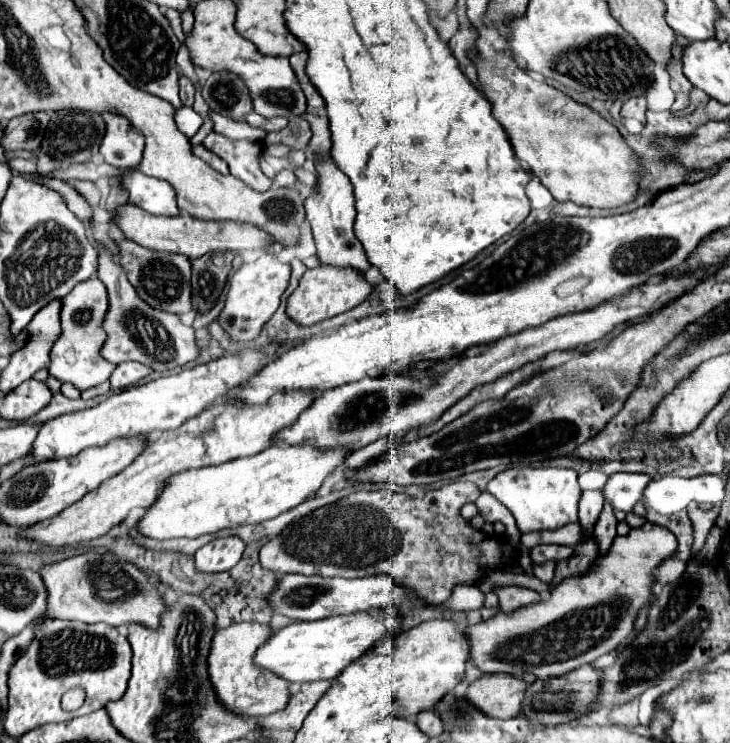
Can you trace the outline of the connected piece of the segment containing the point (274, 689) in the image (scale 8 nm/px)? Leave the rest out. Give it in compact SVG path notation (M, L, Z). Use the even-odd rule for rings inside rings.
M238 623L230 625L226 629L220 629L212 637L210 653L208 653L208 673L210 683L214 685L214 693L218 697L218 703L234 713L240 713L242 717L262 717L270 715L274 711L280 711L286 707L290 699L290 683L276 677L274 673L260 671L252 663L252 655L262 645L262 641L268 639L270 627L258 625L258 623Z

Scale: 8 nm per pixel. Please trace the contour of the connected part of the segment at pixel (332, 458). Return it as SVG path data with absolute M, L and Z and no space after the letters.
M272 445L270 449L264 449L264 453L256 453L250 457L238 457L234 461L226 461L222 465L210 465L210 467L202 467L202 469L190 469L190 471L182 471L176 473L174 477L170 477L170 481L166 481L166 485L162 485L160 493L158 493L158 501L154 501L154 505L150 505L146 509L146 513L138 519L138 533L142 537L150 537L150 539L194 539L200 535L208 535L208 533L216 533L220 529L230 529L230 527L238 527L238 525L246 525L246 523L262 523L266 519L272 519L296 505L300 505L310 493L314 493L322 481L336 469L342 465L342 459L348 455L350 451L340 451L340 449L328 449L328 451L318 451L316 447L310 445Z

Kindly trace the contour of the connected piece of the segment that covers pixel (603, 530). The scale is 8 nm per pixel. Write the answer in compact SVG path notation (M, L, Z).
M606 501L604 509L594 525L594 539L598 541L598 549L600 553L606 553L616 537L616 517L614 517L614 507Z

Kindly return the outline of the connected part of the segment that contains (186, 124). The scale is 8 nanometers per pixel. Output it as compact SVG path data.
M182 107L182 109L176 109L174 121L176 121L178 129L180 129L188 139L192 139L194 133L198 131L198 127L202 125L202 115L196 113L192 107Z

